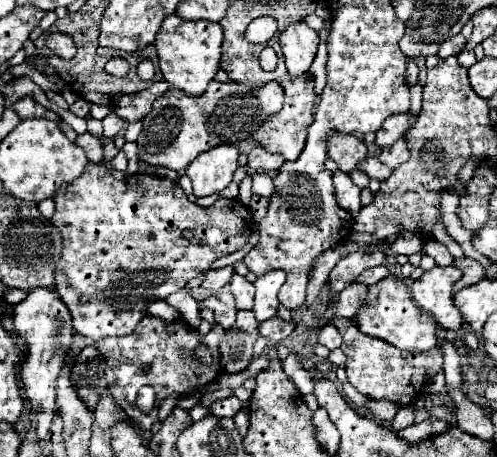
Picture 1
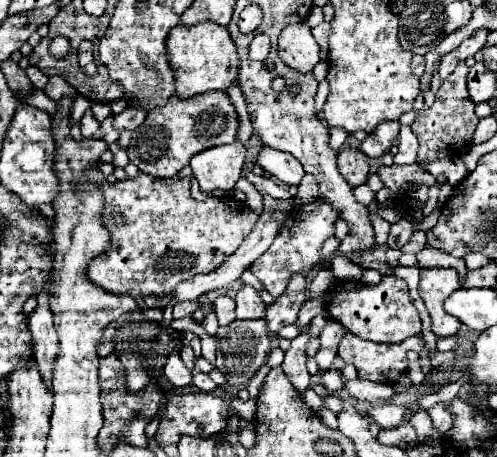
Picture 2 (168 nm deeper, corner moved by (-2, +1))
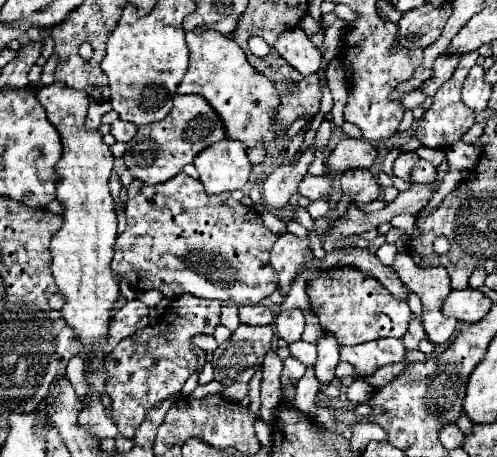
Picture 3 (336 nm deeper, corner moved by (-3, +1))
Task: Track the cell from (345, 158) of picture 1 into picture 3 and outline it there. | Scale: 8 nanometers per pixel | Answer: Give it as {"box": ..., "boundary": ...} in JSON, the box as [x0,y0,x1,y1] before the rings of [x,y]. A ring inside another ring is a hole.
{"box":[341,169,381,203],"boundary":[[[349,169],[341,173],[341,189],[345,197],[355,203],[371,203],[379,199],[381,193],[377,177],[373,177],[369,169]]]}

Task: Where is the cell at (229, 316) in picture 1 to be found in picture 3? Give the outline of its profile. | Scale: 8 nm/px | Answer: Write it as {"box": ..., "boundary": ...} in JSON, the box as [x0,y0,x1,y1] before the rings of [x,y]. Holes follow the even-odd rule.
{"box":[221,307,239,331],"boundary":[[[221,307],[221,323],[235,331],[237,325],[239,325],[239,317],[237,317],[237,307]]]}

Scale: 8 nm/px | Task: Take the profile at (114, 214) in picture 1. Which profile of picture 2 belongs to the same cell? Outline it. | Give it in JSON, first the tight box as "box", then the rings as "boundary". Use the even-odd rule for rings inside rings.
{"box":[88,169,258,299],"boundary":[[[90,169],[88,179],[104,193],[106,209],[110,209],[106,217],[120,213],[124,219],[122,227],[112,223],[112,219],[104,219],[112,233],[112,247],[108,253],[90,261],[88,277],[110,293],[128,293],[134,299],[146,295],[162,297],[192,275],[218,269],[258,221],[258,215],[234,197],[196,201],[190,193],[188,177],[158,179],[138,173],[134,179],[110,185],[100,169]]]}

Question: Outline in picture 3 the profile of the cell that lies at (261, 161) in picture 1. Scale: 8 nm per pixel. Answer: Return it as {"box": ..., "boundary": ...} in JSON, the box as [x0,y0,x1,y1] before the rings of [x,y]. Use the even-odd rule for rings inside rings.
{"box":[299,175,331,201],"boundary":[[[309,175],[305,177],[305,181],[301,181],[299,185],[299,193],[305,195],[307,199],[315,201],[319,197],[329,197],[331,195],[331,179],[329,177],[315,177],[315,175]]]}

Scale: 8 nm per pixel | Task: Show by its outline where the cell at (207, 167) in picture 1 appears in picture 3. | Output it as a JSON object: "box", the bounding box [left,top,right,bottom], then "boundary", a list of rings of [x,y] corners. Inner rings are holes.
{"box":[193,139,251,195],"boundary":[[[233,139],[209,145],[195,157],[193,165],[197,167],[199,181],[209,195],[243,189],[251,171],[247,147]]]}

